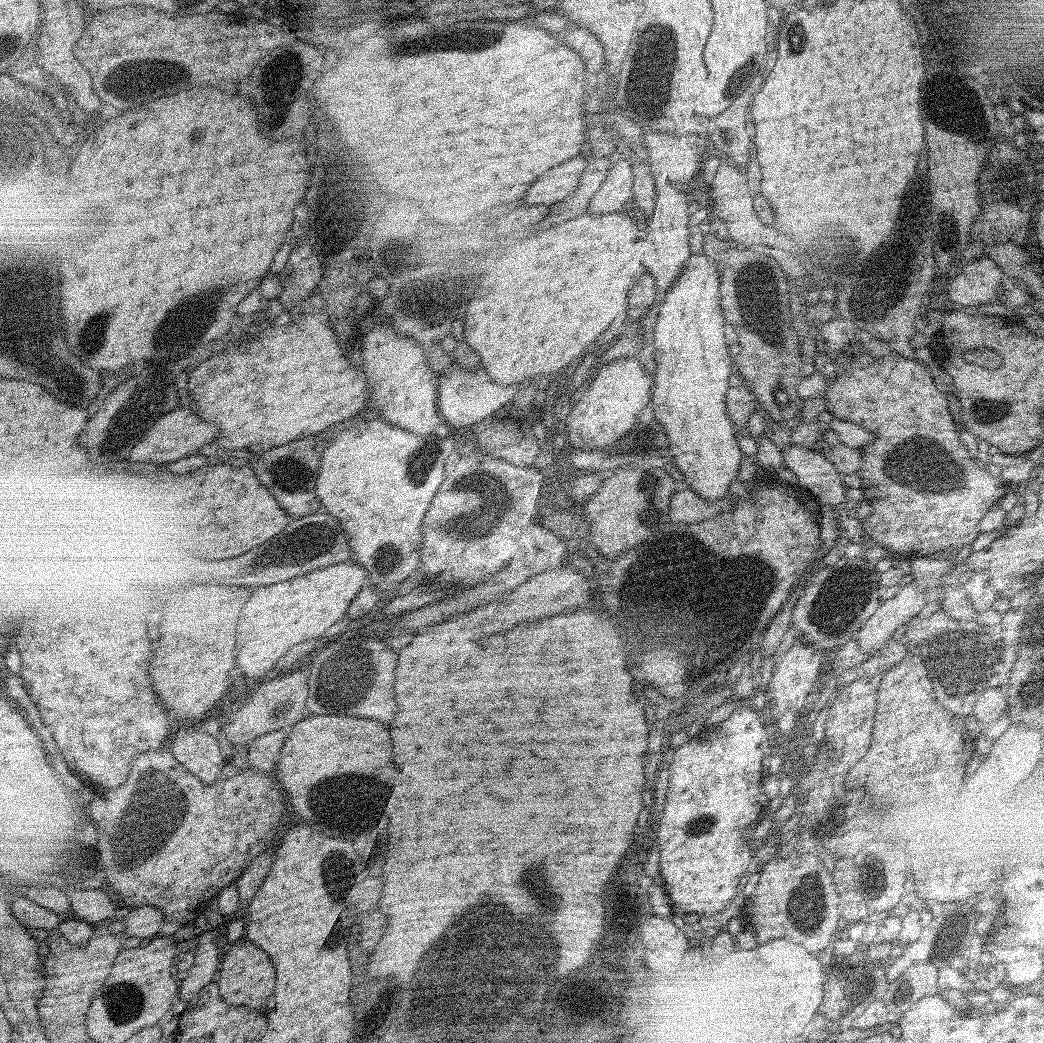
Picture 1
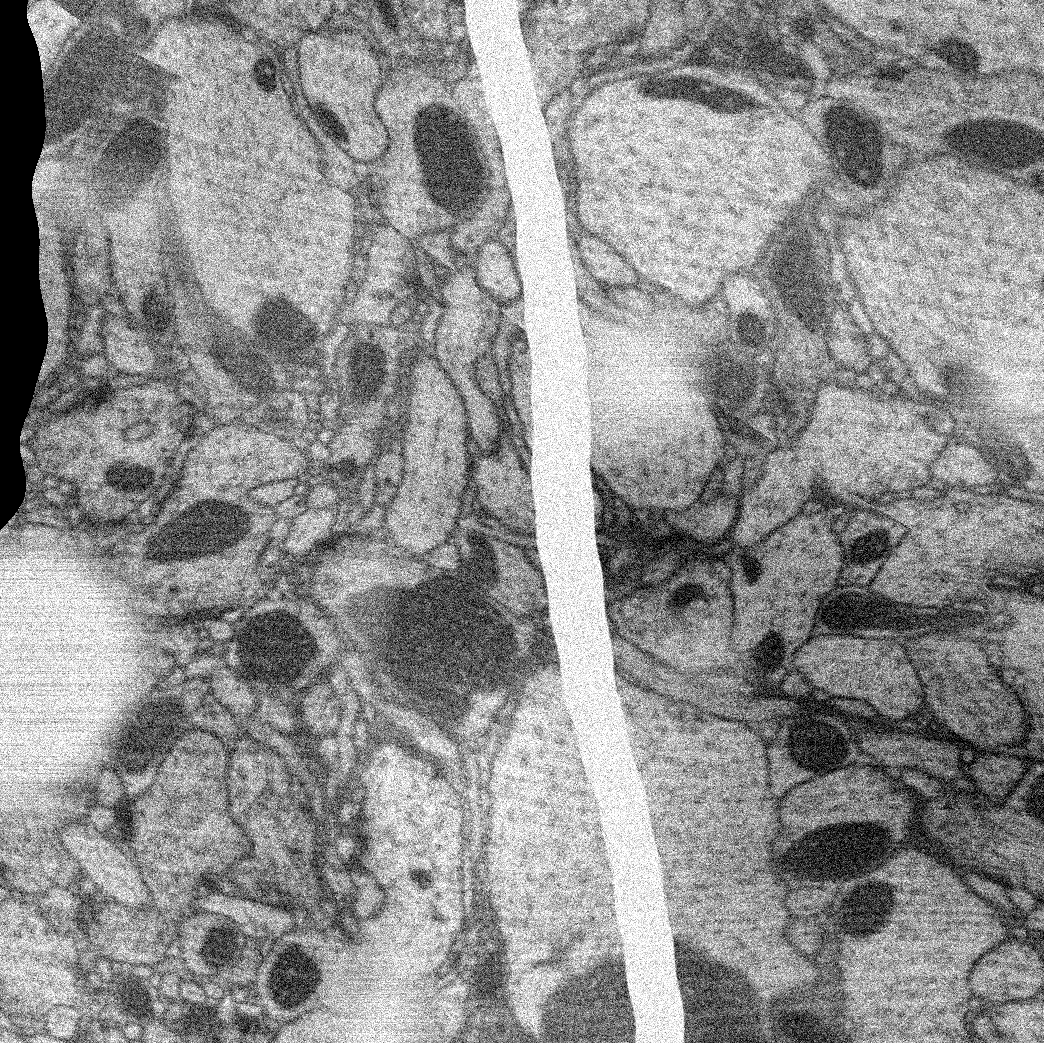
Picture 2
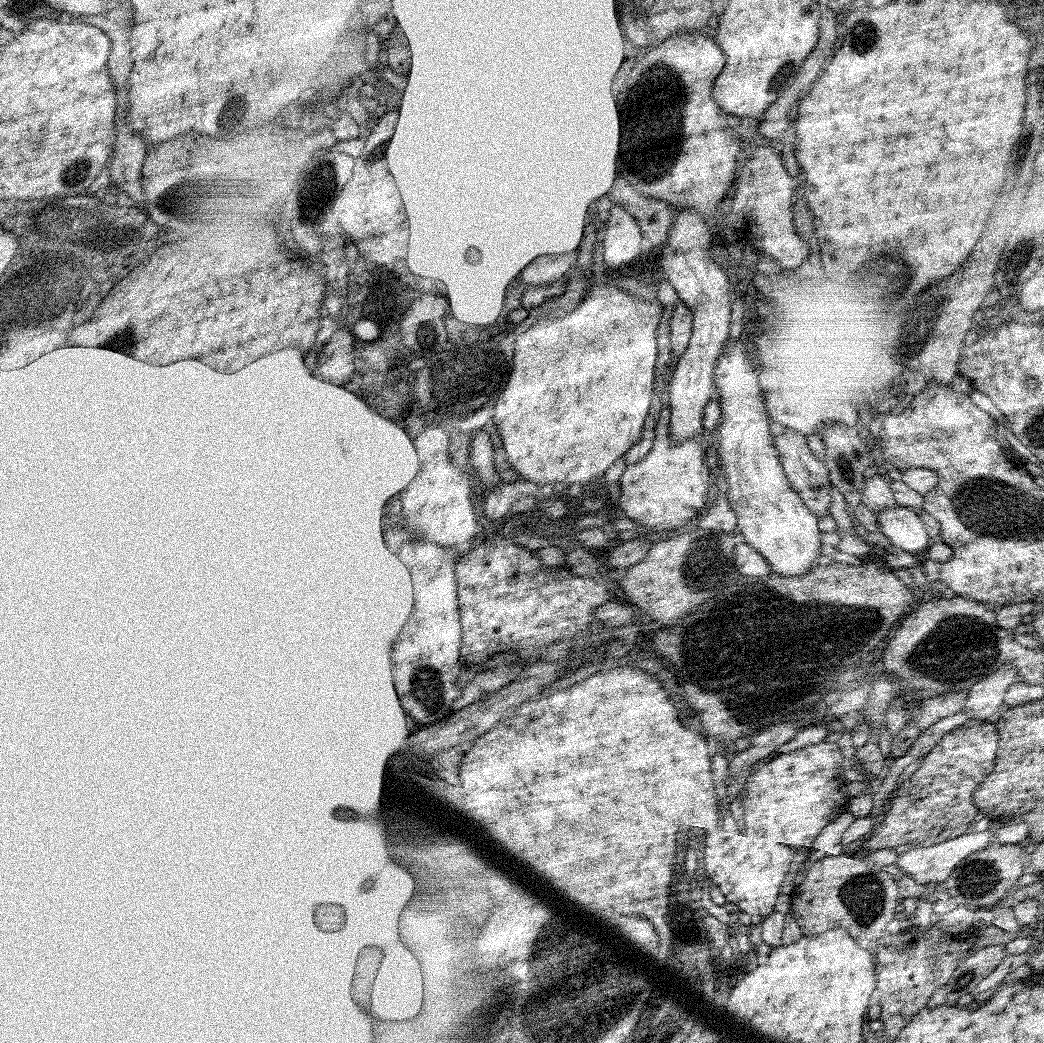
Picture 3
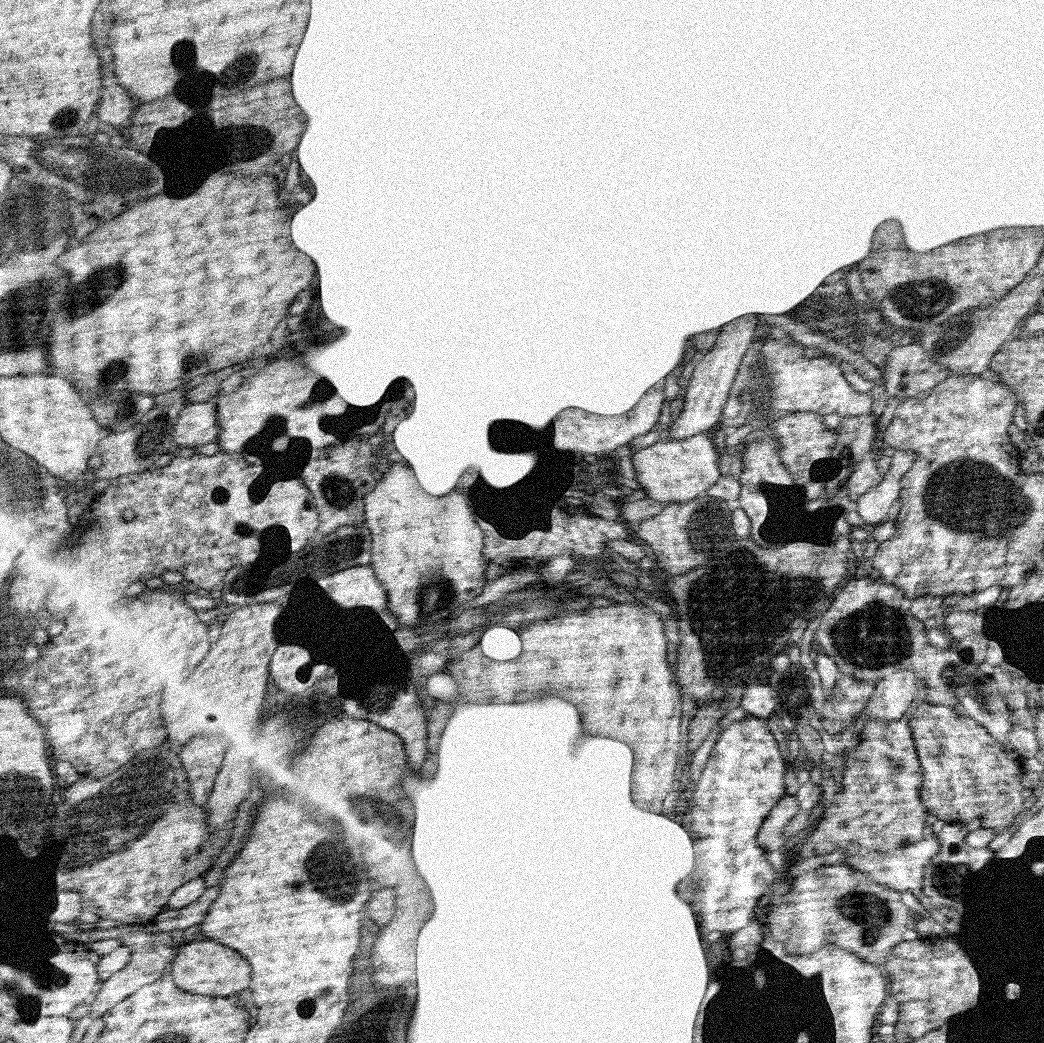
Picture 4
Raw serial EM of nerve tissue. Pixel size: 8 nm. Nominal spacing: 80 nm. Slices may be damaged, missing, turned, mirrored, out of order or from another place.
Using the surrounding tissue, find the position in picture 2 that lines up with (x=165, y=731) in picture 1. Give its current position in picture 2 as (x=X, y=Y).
(x=1018, y=744)

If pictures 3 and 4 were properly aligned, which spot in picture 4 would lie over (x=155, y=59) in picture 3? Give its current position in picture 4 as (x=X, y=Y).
(x=153, y=15)

